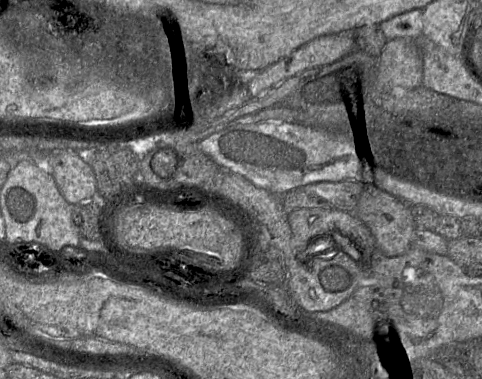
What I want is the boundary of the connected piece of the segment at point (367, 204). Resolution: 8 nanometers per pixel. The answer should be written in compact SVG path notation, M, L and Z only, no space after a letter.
M365 186L354 214L367 225L376 240L376 247L386 256L402 255L413 244L416 225L411 206L382 188Z

